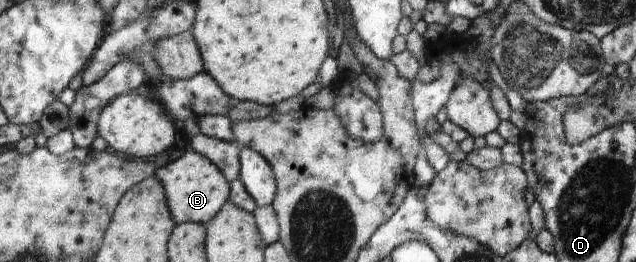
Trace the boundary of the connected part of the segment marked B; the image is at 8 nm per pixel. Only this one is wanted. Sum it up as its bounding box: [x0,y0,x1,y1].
[157,151,232,224]

